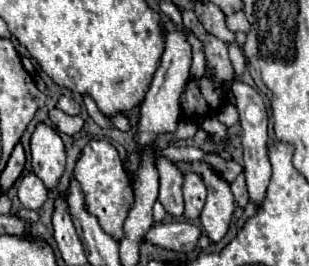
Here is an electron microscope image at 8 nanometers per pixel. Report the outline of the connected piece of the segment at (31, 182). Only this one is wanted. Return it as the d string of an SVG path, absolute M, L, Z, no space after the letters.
M26 174L22 180L20 180L20 186L18 186L18 198L20 202L30 208L30 210L38 210L46 198L48 198L48 188L44 186L44 182L34 174Z

